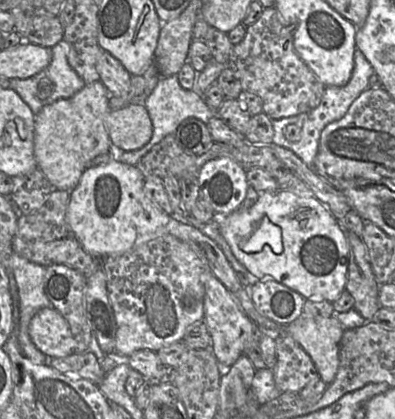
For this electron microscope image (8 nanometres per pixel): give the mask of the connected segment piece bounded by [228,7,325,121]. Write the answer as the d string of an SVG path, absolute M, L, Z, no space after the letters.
M276 7L265 8L259 20L247 27L244 40L234 46L232 62L228 64L234 65L238 71L243 91L252 92L262 99L263 112L273 121L305 114L316 108L322 99L325 86L296 53L292 32L281 22Z

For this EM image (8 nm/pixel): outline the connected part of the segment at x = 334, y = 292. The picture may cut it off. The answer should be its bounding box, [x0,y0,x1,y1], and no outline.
[214,190,349,302]

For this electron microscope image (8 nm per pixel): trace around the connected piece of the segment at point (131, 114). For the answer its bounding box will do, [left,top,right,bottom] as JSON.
[108,105,153,151]

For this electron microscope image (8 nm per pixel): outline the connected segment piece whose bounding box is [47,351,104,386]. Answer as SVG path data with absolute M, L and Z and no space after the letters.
M90 351L76 352L66 357L47 357L48 366L72 379L86 379L99 385L104 375L96 356Z

